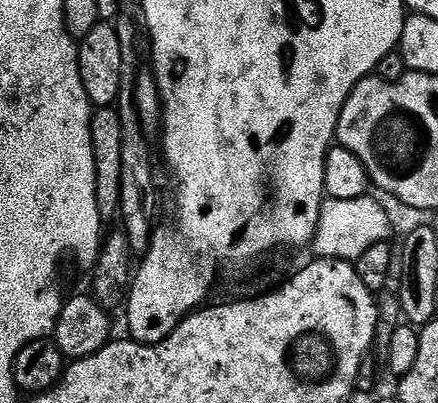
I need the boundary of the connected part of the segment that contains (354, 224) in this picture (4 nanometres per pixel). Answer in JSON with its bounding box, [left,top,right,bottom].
[310,194,392,262]

